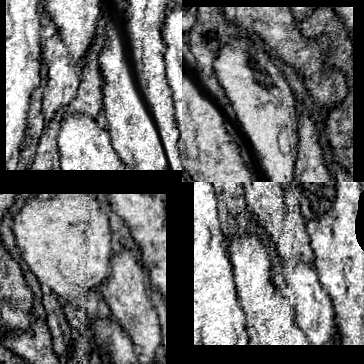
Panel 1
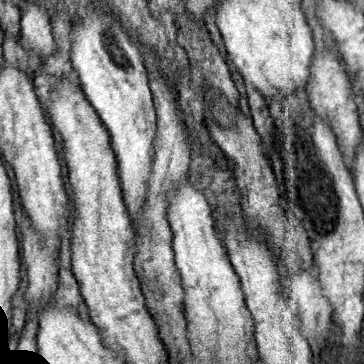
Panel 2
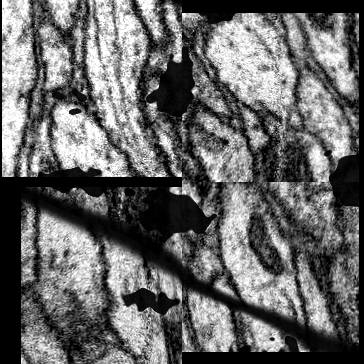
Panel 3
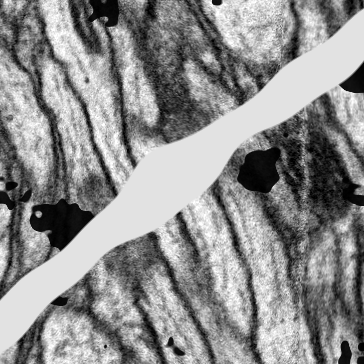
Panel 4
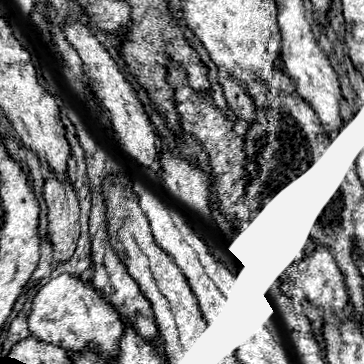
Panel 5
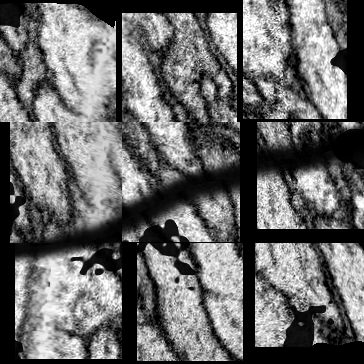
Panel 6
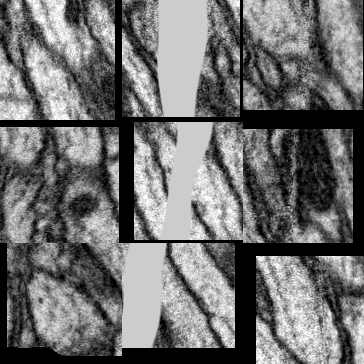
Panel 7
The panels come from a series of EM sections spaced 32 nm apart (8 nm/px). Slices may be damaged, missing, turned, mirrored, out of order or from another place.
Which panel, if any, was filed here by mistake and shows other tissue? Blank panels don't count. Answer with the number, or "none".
none

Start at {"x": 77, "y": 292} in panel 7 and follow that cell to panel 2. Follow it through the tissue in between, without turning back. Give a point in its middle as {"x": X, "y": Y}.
{"x": 74, "y": 358}

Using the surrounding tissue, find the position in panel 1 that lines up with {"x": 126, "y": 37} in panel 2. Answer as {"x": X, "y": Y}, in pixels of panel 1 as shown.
{"x": 270, "y": 56}

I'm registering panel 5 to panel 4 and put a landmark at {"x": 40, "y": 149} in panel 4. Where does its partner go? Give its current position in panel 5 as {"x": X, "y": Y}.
{"x": 49, "y": 137}

